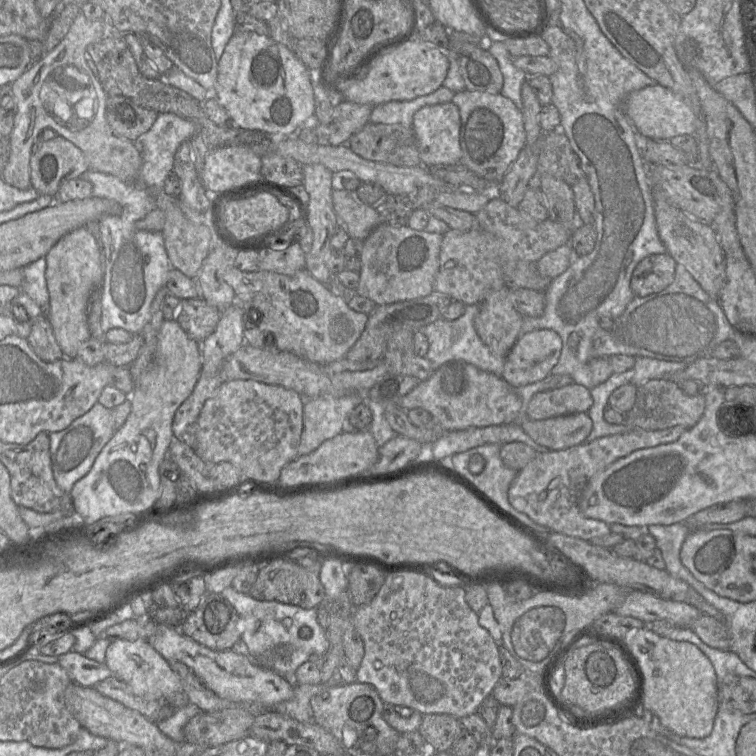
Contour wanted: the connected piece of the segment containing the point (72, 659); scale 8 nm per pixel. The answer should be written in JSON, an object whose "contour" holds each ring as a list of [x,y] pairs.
{"contour":[[[74,651],[58,656],[58,664],[67,671],[72,683],[86,688],[93,688],[97,683],[114,676],[105,663]]]}

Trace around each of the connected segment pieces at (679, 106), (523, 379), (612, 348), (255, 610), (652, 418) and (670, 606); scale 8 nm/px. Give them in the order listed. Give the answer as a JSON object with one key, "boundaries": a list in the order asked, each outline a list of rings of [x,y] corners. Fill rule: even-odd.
{"boundaries":[[[[658,84],[629,94],[623,110],[641,139],[669,141],[679,135],[694,135],[697,131],[698,116],[690,105],[668,88]]],[[[540,329],[520,335],[505,357],[502,373],[512,387],[543,380],[552,374],[562,350],[562,339],[554,330]]],[[[680,264],[676,265],[675,279],[668,287],[646,297],[635,296],[624,312],[613,321],[614,326],[610,331],[599,327],[594,334],[592,357],[628,355],[691,363],[699,358],[710,357],[723,341],[734,341],[736,332],[718,299],[703,290]]],[[[232,586],[223,590],[221,595],[232,604],[239,618],[245,621],[245,631],[242,633],[240,646],[237,649],[243,650],[253,661],[273,670],[288,682],[295,684],[296,671],[300,665],[309,660],[319,661],[328,652],[330,643],[326,630],[318,622],[317,608],[304,609],[296,605],[284,604],[277,601],[258,601],[250,594],[237,592]],[[302,627],[309,627],[311,629],[311,637],[302,638],[300,636],[299,631]],[[281,650],[285,650],[286,654],[280,654],[278,651]]],[[[652,379],[637,386],[635,404],[625,415],[624,423],[632,429],[662,430],[678,425],[689,429],[702,417],[705,404],[705,395],[689,396],[671,380]]],[[[639,590],[628,592],[625,600],[612,611],[651,624],[656,620],[668,620],[676,627],[690,627],[702,613],[693,605],[655,597]]]]}

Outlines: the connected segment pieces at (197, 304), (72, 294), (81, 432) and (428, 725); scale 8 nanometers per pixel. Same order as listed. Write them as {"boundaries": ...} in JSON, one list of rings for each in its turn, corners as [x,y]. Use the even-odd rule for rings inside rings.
{"boundaries":[[[[203,298],[182,300],[175,320],[186,334],[198,343],[203,342],[216,329],[221,311]]],[[[84,226],[63,236],[44,258],[45,278],[50,297],[45,315],[64,358],[74,359],[80,345],[91,337],[88,326],[88,303],[91,294],[103,280],[102,252],[97,240]]],[[[97,401],[88,412],[75,419],[66,429],[49,434],[53,477],[64,492],[70,493],[74,484],[90,471],[95,459],[115,431],[112,409]]],[[[424,714],[418,732],[431,746],[430,751],[450,752],[463,726],[459,719],[449,714]]]]}

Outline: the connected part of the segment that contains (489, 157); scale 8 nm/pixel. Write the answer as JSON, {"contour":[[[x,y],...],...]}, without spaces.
{"contour":[[[463,90],[457,92],[451,102],[458,107],[461,119],[460,163],[477,176],[500,183],[526,145],[522,111],[500,93]]]}

